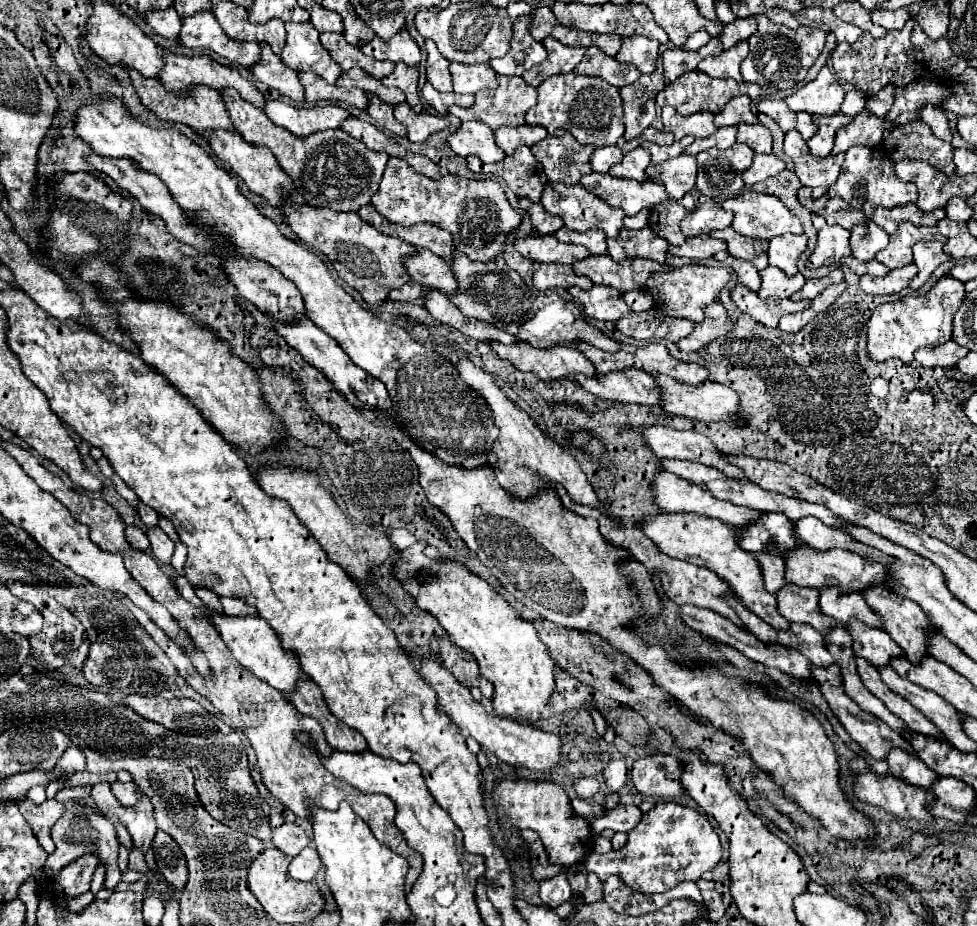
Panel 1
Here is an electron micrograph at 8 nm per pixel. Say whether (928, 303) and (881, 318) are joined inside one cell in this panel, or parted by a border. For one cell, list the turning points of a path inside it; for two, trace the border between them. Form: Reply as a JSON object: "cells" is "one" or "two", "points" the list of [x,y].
{"cells":"one","points":[[904,309]]}

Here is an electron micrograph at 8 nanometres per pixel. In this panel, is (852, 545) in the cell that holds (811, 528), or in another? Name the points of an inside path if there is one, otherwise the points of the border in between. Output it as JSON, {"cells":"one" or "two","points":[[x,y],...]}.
{"cells":"one","points":[[830,542]]}

